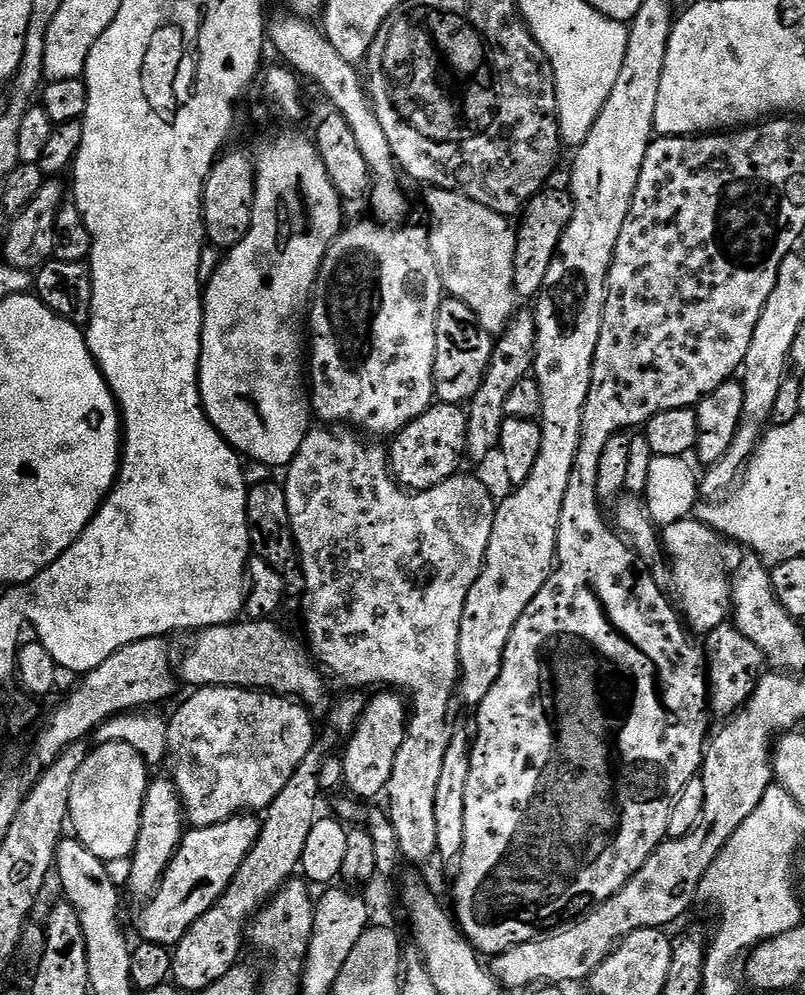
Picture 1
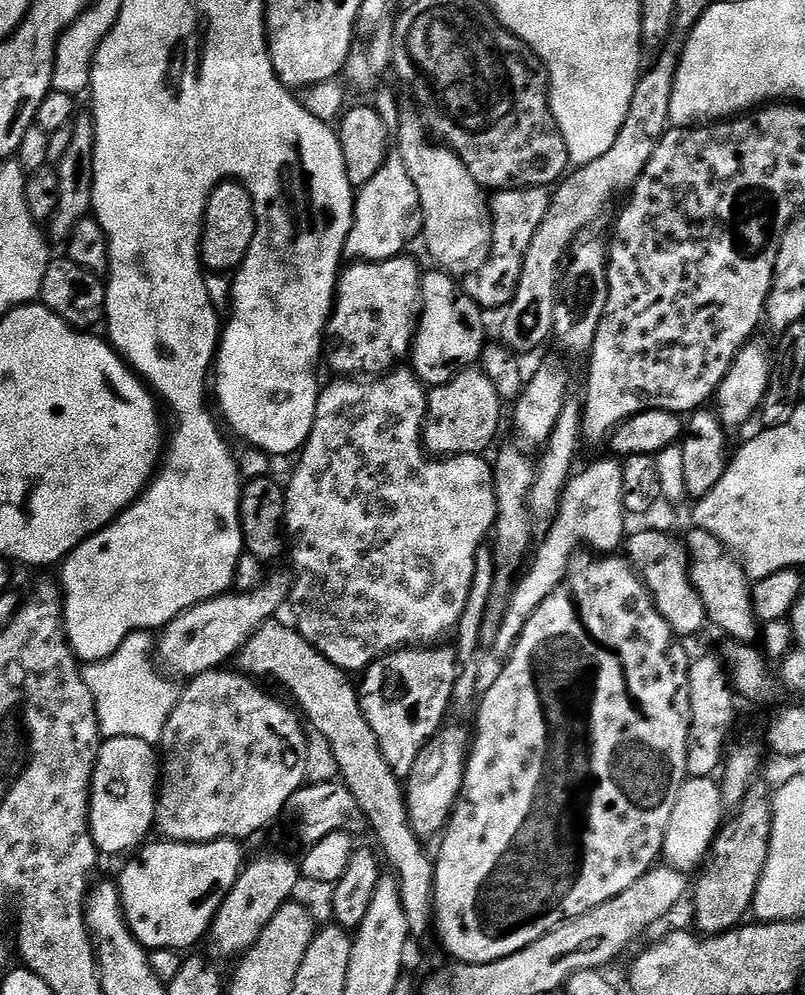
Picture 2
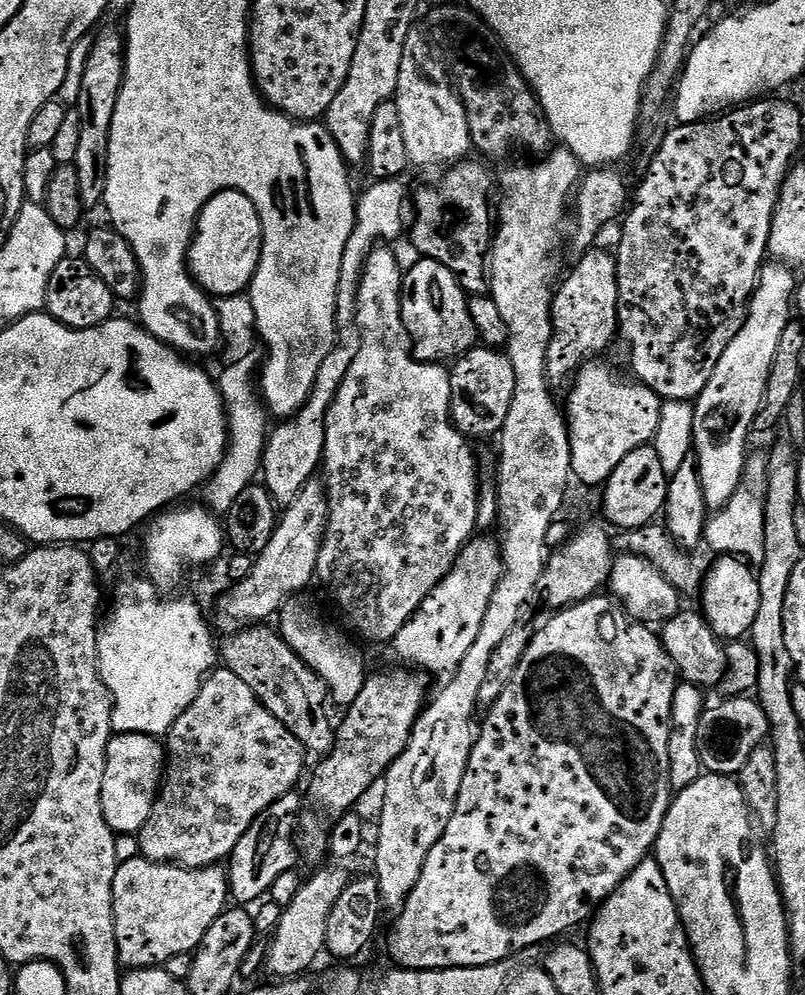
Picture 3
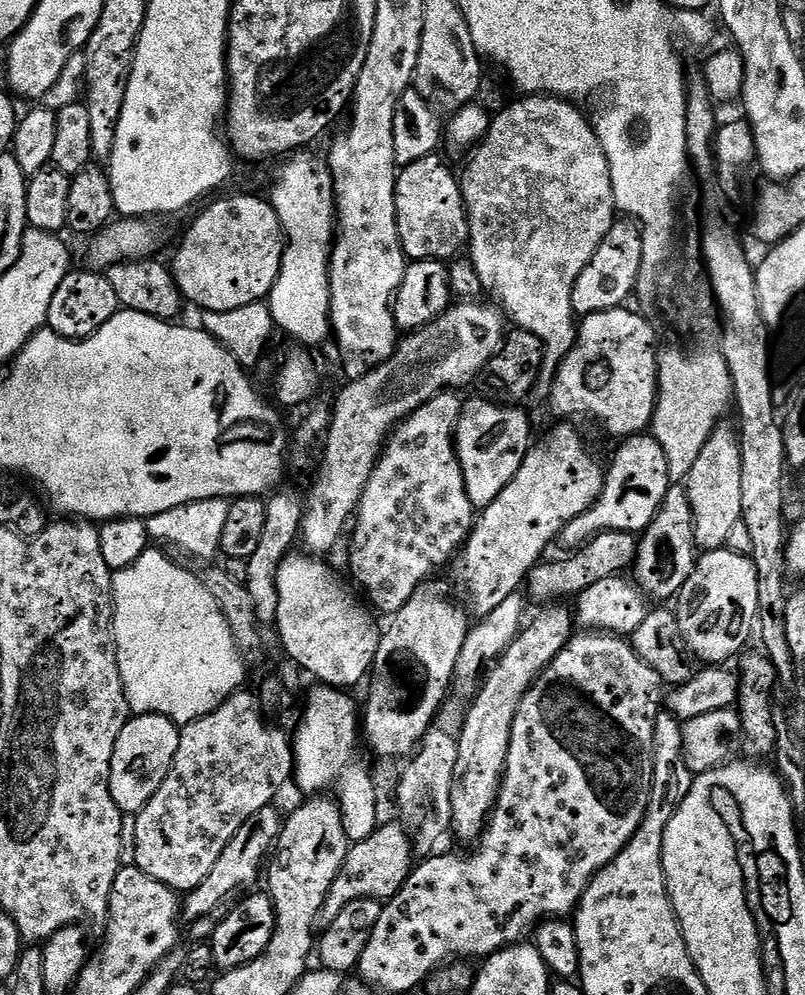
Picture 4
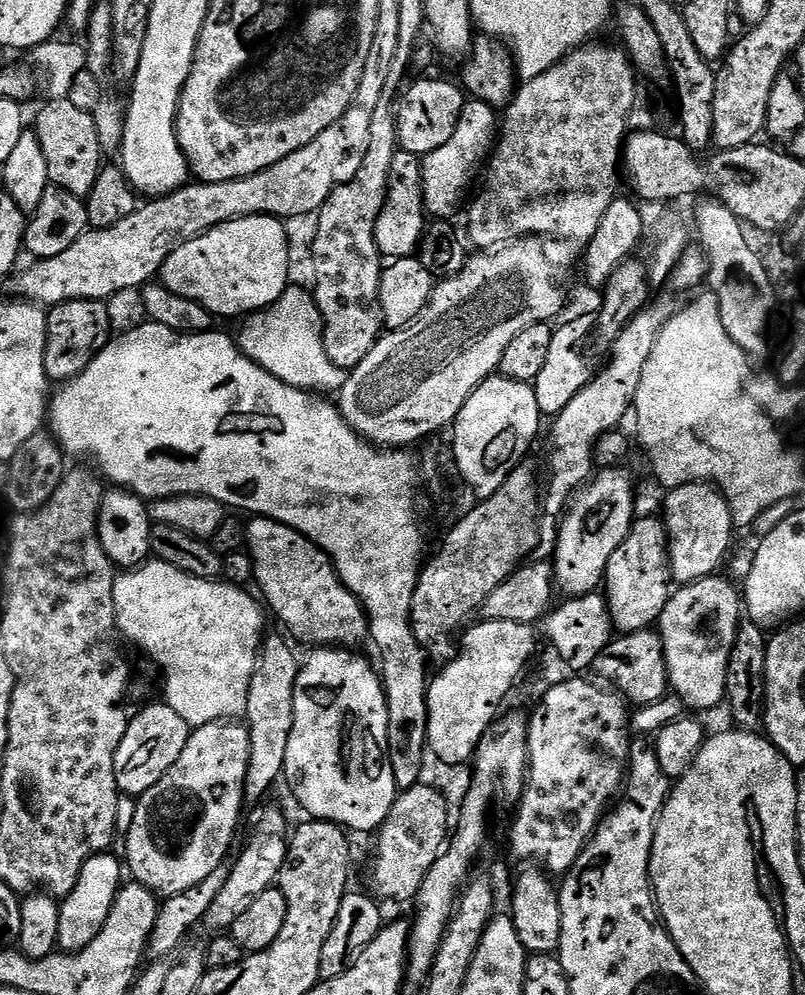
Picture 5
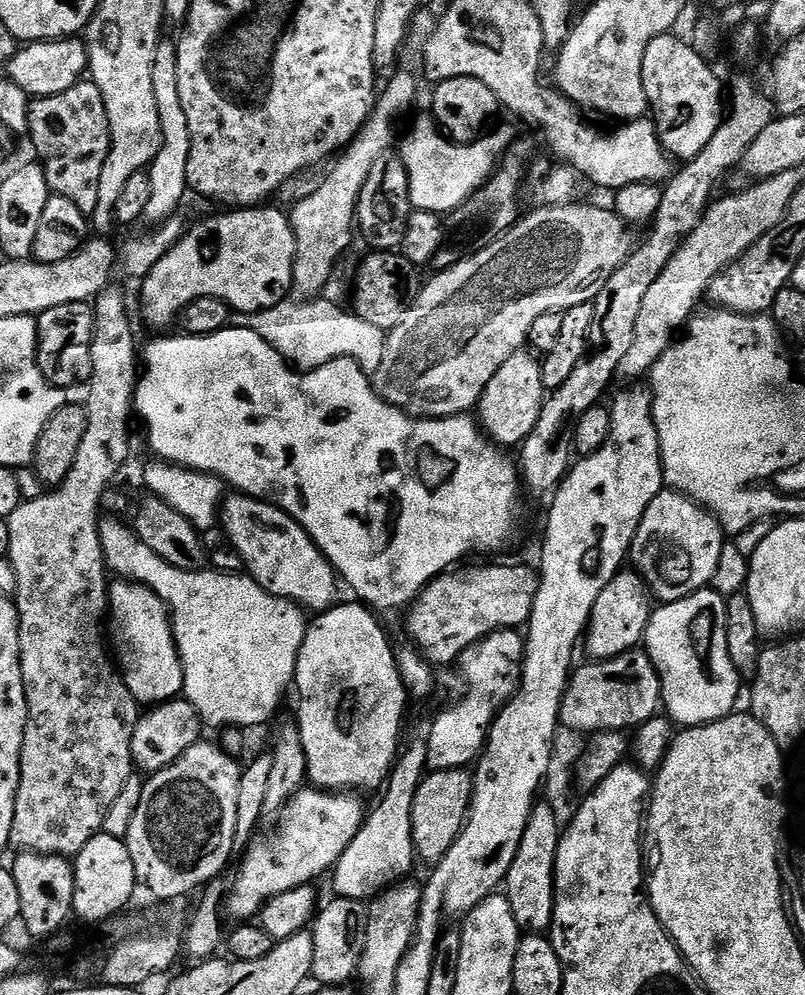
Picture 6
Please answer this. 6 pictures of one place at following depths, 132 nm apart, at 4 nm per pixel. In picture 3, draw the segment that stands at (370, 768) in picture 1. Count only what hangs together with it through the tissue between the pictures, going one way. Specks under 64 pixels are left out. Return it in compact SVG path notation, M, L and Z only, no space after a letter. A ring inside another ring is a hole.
M488 534L473 536L458 554L450 574L426 594L426 602L422 602L406 626L398 630L390 648L401 665L443 678L451 677L458 666L462 666L462 658L466 658L482 630L490 598L494 598L494 590L498 590L498 582L504 573L501 541L492 538Z

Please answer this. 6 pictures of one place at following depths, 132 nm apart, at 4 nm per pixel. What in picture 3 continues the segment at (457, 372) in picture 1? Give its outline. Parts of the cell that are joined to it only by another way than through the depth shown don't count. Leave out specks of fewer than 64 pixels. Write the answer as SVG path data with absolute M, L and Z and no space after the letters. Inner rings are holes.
M423 258L412 269L403 273L404 281L400 287L400 309L402 310L402 322L406 322L406 330L412 339L412 355L417 360L436 366L441 362L452 362L477 347L478 333L474 326L474 318L470 318L470 299L462 281L457 278L451 268L442 266L442 262L434 262Z

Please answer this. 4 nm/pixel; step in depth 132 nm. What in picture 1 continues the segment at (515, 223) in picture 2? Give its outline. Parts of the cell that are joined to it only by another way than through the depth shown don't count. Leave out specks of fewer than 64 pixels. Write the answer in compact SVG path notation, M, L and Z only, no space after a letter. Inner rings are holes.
M549 187L537 196L532 197L522 209L519 217L520 228L515 229L516 253L514 254L514 282L516 295L521 301L531 301L539 297L544 286L546 270L550 270L550 262L556 257L556 248L560 244L566 226L572 221L571 191Z

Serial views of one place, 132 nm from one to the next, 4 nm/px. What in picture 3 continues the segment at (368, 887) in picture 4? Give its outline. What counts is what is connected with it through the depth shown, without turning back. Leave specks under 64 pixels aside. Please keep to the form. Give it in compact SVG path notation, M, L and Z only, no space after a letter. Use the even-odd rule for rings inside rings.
M332 866L329 872L316 870L312 877L305 879L287 901L288 909L280 916L276 924L276 933L272 936L272 945L268 948L268 968L276 978L300 978L326 948L326 926L330 922L330 910L334 910L342 890L346 890L350 879L347 867Z

